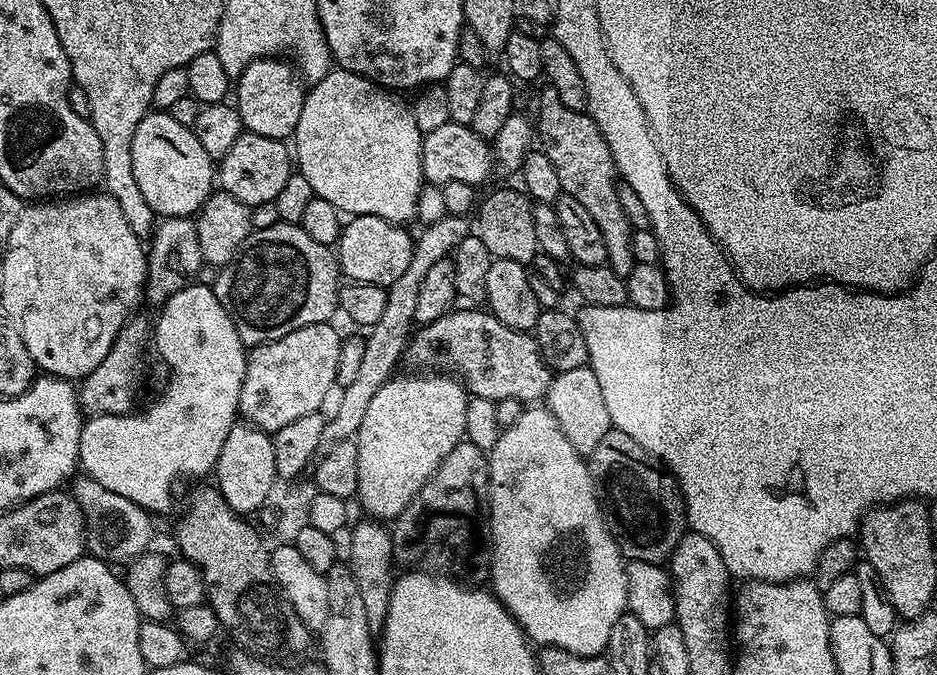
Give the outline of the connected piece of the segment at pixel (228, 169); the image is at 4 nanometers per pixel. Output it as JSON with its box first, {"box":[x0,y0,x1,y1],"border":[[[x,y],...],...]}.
{"box":[218,130,294,206],"border":[[[247,130],[240,133],[238,142],[234,142],[234,146],[230,146],[230,150],[218,161],[219,187],[234,194],[238,202],[249,206],[275,201],[282,191],[282,186],[286,186],[286,178],[293,175],[294,156],[285,141],[262,138],[262,134]]]}

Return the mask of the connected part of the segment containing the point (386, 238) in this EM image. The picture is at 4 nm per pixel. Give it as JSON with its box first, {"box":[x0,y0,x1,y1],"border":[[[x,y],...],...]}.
{"box":[338,214,414,289],"border":[[[374,214],[351,217],[341,227],[338,241],[341,273],[351,283],[373,284],[388,289],[410,265],[414,236],[408,230],[407,227],[394,225],[386,218],[378,218]]]}

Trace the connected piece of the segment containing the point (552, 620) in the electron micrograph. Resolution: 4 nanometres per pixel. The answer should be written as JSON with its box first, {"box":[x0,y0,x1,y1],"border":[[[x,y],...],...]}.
{"box":[488,407,628,656],"border":[[[525,407],[523,414],[518,418],[518,422],[514,422],[514,426],[501,431],[498,442],[488,453],[488,522],[492,525],[491,591],[504,603],[506,611],[518,621],[529,641],[536,646],[561,648],[570,654],[578,654],[579,656],[601,655],[607,649],[610,630],[614,630],[614,622],[618,622],[618,618],[625,615],[628,607],[626,561],[623,554],[618,550],[618,546],[600,513],[600,503],[598,503],[594,494],[587,459],[580,456],[578,450],[574,450],[574,446],[570,446],[570,442],[566,442],[566,434],[562,434],[554,414],[550,414],[547,407]]]}

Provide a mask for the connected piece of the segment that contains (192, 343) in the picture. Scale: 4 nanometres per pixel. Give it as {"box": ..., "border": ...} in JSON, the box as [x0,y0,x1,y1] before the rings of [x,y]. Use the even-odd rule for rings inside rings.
{"box":[79,282,248,514],"border":[[[193,282],[187,284],[185,288],[178,290],[173,296],[169,296],[167,300],[159,305],[160,317],[157,318],[156,324],[154,320],[154,352],[160,355],[161,362],[168,367],[169,376],[165,378],[164,385],[160,388],[160,393],[149,402],[148,409],[145,412],[133,410],[127,416],[115,416],[114,414],[88,416],[82,426],[79,467],[83,469],[91,480],[98,482],[98,486],[106,486],[106,490],[114,490],[114,494],[122,494],[122,498],[130,498],[130,502],[134,502],[149,514],[171,510],[172,491],[175,490],[176,483],[179,480],[188,480],[191,476],[204,476],[207,472],[209,475],[215,469],[218,462],[218,454],[222,454],[222,446],[226,443],[226,434],[230,434],[232,427],[238,423],[240,395],[242,394],[242,382],[246,378],[248,352],[242,342],[242,338],[238,334],[238,330],[234,326],[234,322],[230,318],[230,314],[226,314],[226,306],[222,306],[222,302],[218,302],[215,287],[208,285],[207,288],[206,285],[200,283]]]}

